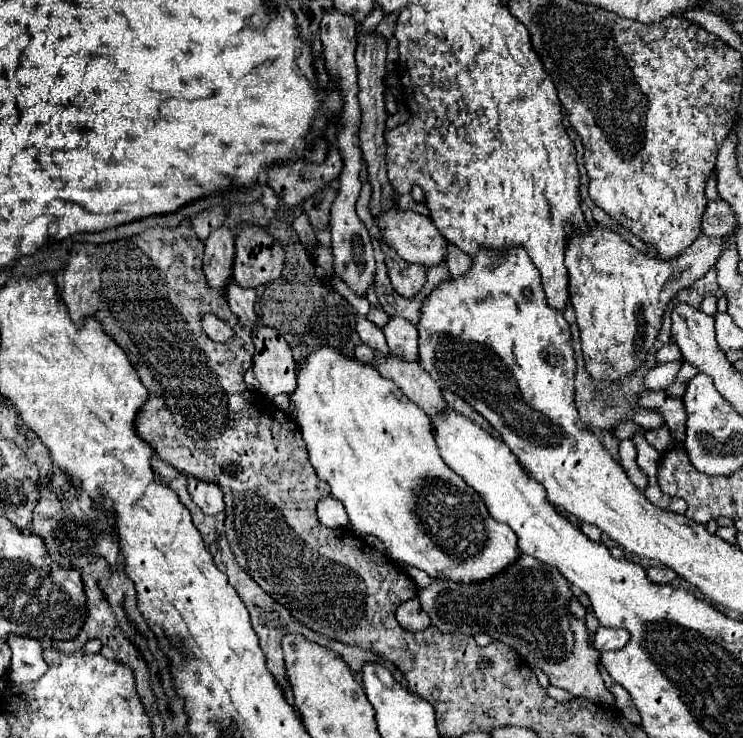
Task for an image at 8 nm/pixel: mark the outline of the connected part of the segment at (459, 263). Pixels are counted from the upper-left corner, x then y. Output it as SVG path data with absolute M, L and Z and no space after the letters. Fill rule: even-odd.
M449 244L447 268L449 268L449 272L451 272L451 278L459 278L459 276L463 276L463 274L471 268L471 264L473 264L473 260L471 260L465 252L461 252L459 248L455 248L453 244Z

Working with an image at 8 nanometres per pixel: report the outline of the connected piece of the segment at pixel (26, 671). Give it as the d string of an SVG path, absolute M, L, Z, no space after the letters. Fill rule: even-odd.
M9 636L7 644L13 652L11 668L9 668L11 682L15 684L35 682L47 672L47 662L43 660L43 646L39 640L25 636Z

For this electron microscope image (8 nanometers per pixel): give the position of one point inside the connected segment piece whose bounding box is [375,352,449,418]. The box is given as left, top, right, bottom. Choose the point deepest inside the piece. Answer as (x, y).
(413, 381)

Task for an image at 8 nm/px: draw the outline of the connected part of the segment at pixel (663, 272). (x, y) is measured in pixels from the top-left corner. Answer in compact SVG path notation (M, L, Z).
M591 226L587 236L577 230L571 234L565 252L569 292L577 314L585 368L595 384L619 382L641 368L661 330L663 312L671 298L677 296L679 290L695 284L715 266L727 240L725 236L715 238L701 234L681 256L661 260L637 252L619 234L601 226Z

